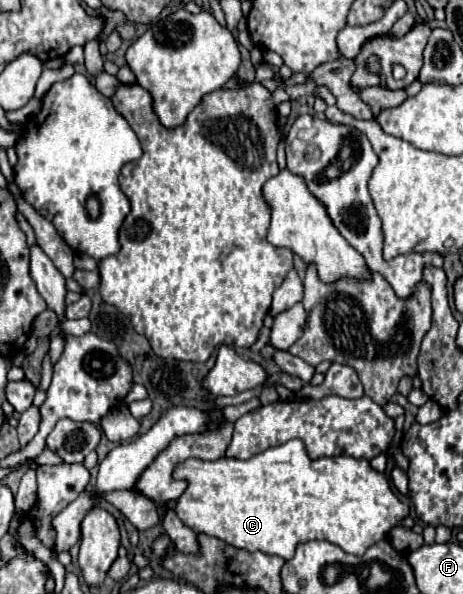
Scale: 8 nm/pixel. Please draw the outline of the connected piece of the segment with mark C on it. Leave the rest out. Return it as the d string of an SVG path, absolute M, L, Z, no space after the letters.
M300 439L270 447L246 461L232 457L222 457L218 461L186 459L174 467L174 479L186 479L188 487L176 501L168 501L168 509L172 509L190 529L216 537L238 549L262 551L282 559L292 559L296 545L312 539L324 539L346 553L362 555L372 543L384 539L388 531L408 515L408 505L392 493L388 479L374 471L366 459L344 455L336 459L310 459Z

